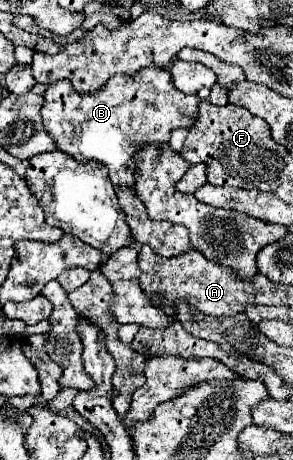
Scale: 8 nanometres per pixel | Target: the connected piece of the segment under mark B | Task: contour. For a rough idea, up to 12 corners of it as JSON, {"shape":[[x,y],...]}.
{"shape":[[168,69],[42,97],[44,127],[134,193],[136,151],[196,123]]}

